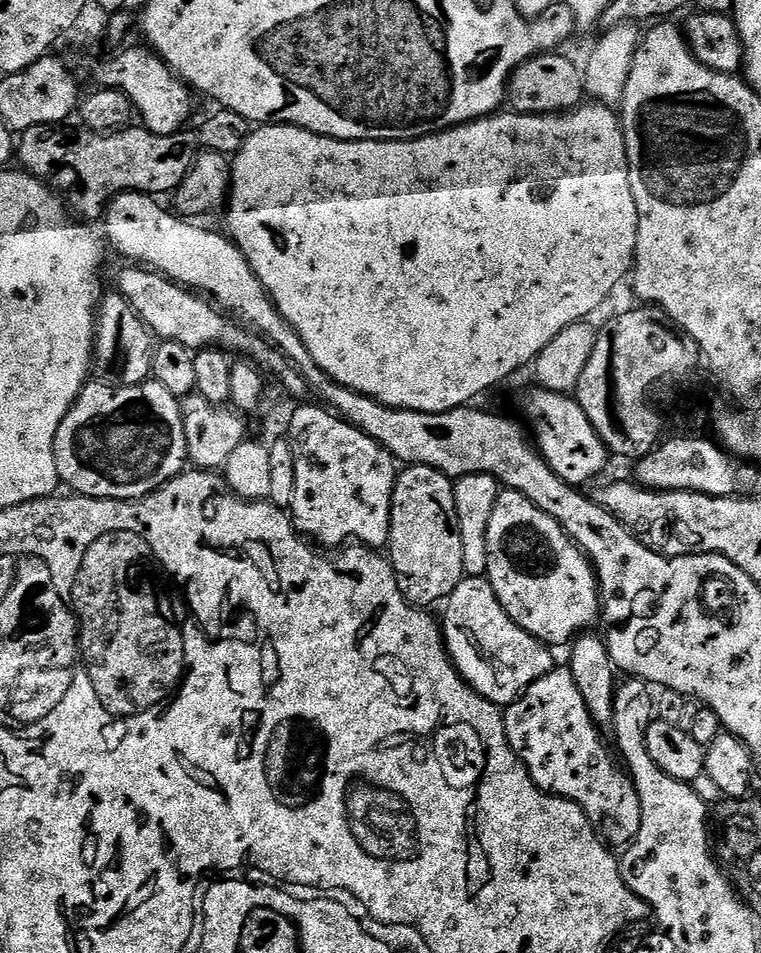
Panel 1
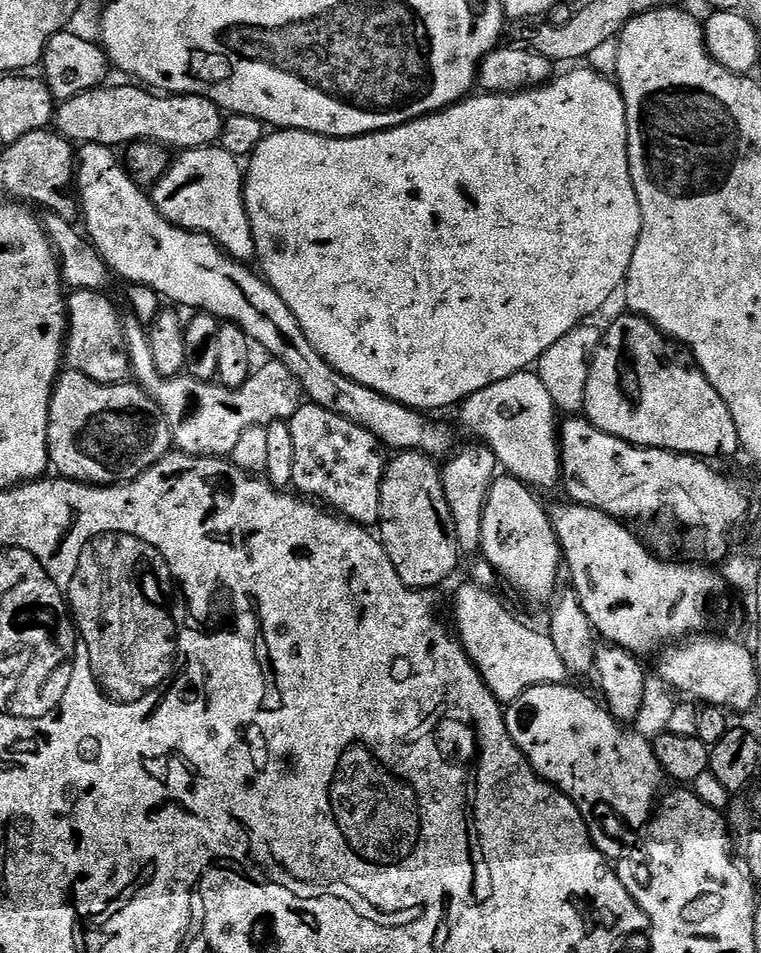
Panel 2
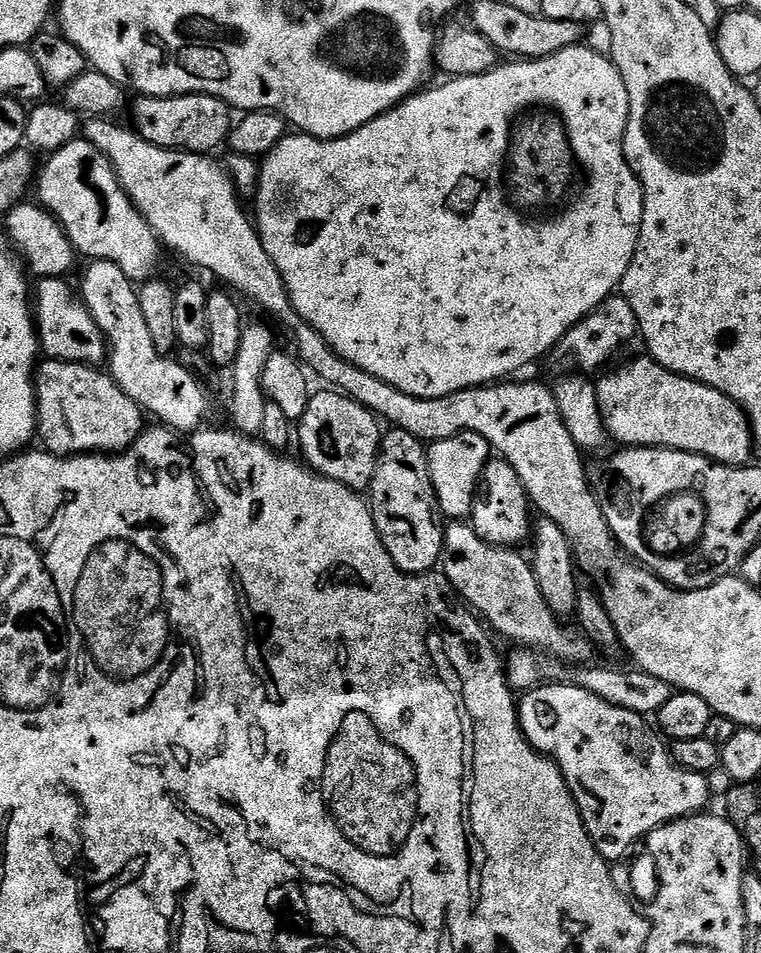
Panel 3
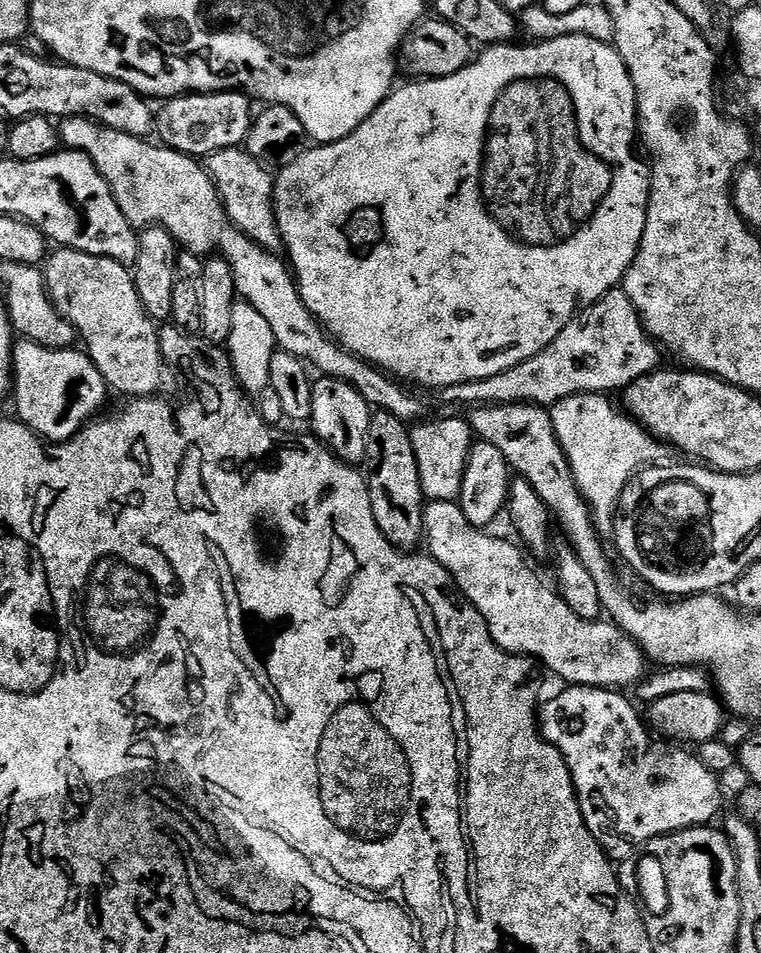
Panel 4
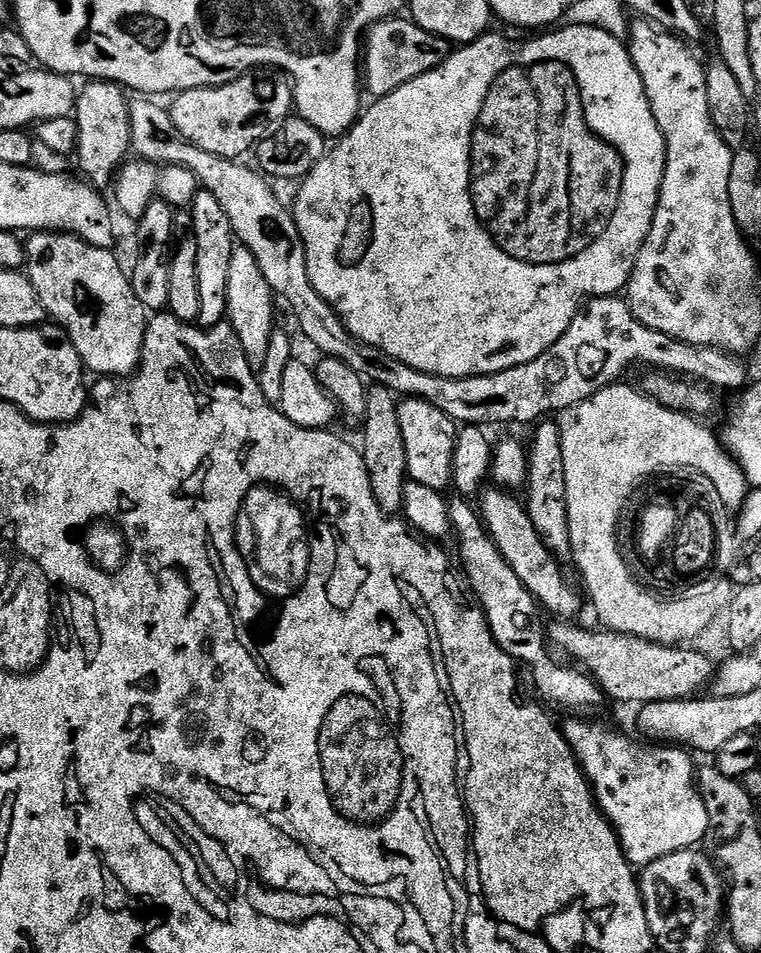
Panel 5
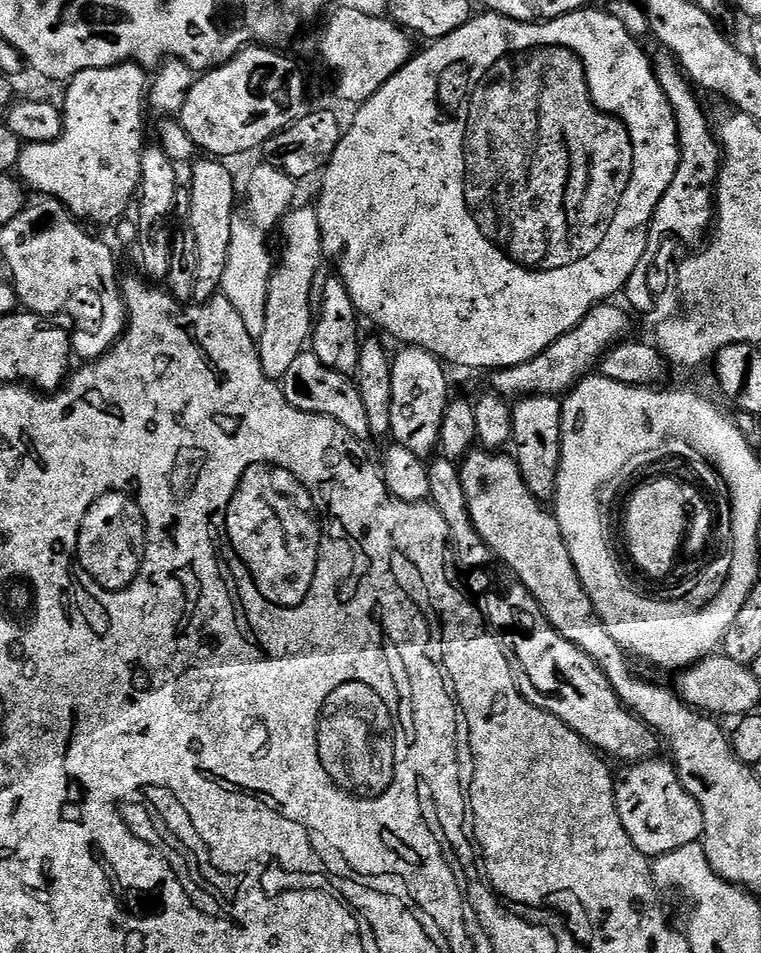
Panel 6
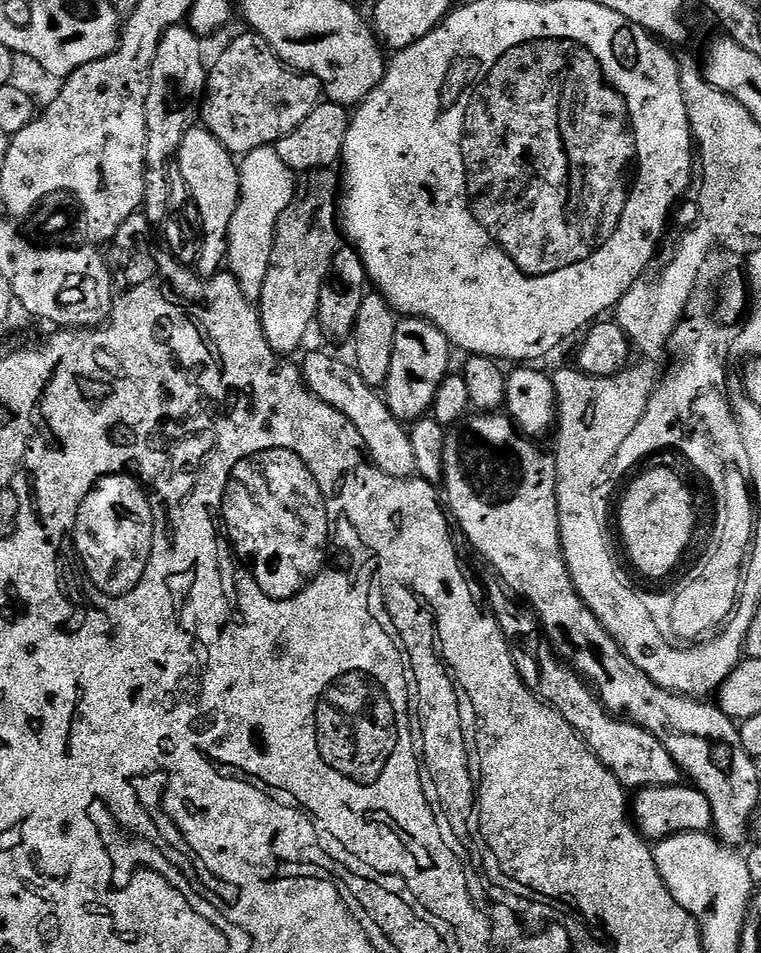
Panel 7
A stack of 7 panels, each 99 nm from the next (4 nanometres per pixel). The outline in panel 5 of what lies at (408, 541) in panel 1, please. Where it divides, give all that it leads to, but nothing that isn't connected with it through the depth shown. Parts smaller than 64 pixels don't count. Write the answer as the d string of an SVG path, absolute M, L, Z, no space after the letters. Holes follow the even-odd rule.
M371 385L366 398L366 414L362 421L364 444L362 451L366 470L370 474L370 486L381 509L396 514L404 507L404 488L409 484L406 466L406 442L402 442L402 426L398 422L398 406L401 397L380 385Z

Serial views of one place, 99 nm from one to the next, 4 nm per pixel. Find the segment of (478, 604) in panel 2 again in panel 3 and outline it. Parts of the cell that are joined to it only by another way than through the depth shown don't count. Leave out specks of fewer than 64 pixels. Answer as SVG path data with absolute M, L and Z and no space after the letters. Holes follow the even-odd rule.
M523 646L517 647L516 652L506 656L506 671L508 685L517 693L531 692L550 683L573 684L582 690L590 690L590 694L598 694L602 702L610 702L610 706L618 706L622 710L637 712L645 718L660 713L670 702L674 690L662 678L654 678L654 674L646 674L639 670L632 672L619 672L616 668L592 668L593 666L569 666L565 661L556 659L543 652L535 651ZM651 714L651 715L650 715Z

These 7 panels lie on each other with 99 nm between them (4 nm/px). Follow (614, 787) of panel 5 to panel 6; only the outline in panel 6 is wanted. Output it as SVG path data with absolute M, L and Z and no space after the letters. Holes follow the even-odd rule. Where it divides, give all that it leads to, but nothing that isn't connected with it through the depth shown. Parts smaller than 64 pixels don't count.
M653 758L639 764L629 764L616 780L616 805L630 834L630 842L638 846L644 856L665 856L682 846L697 843L703 837L702 810L696 799L684 789L675 767L667 759Z

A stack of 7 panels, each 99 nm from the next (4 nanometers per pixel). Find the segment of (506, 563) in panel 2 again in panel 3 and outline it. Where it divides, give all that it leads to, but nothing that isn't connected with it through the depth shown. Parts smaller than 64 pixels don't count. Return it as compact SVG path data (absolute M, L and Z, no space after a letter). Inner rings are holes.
M499 458L488 461L480 485L476 488L476 501L472 507L470 523L478 538L482 538L487 544L496 544L499 548L520 546L516 544L523 540L525 543L529 539L534 527L534 516L530 511L526 490L518 478L518 470L514 470L510 462Z

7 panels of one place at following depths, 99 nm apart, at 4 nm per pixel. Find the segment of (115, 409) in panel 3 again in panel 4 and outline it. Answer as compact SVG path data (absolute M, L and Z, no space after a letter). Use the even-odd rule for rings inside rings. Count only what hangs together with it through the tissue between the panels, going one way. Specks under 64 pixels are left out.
M21 339L12 351L14 363L14 400L16 396L16 412L21 424L30 431L53 445L59 446L65 440L73 440L79 432L97 415L96 411L110 397L108 383L102 378L98 366L94 366L92 357L87 351L71 348L47 348L33 340Z

